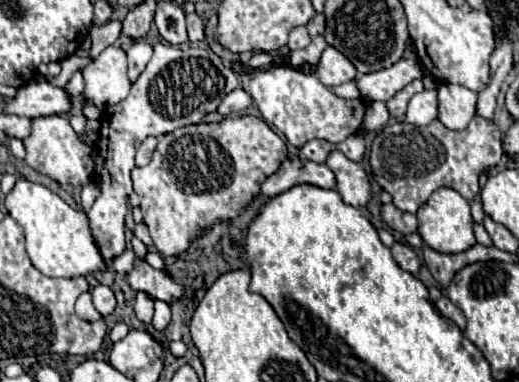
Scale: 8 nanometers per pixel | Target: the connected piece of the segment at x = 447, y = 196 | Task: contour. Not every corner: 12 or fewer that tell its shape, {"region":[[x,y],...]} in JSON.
{"region":[[438,188],[416,212],[420,238],[444,254],[476,244],[470,204]]}

